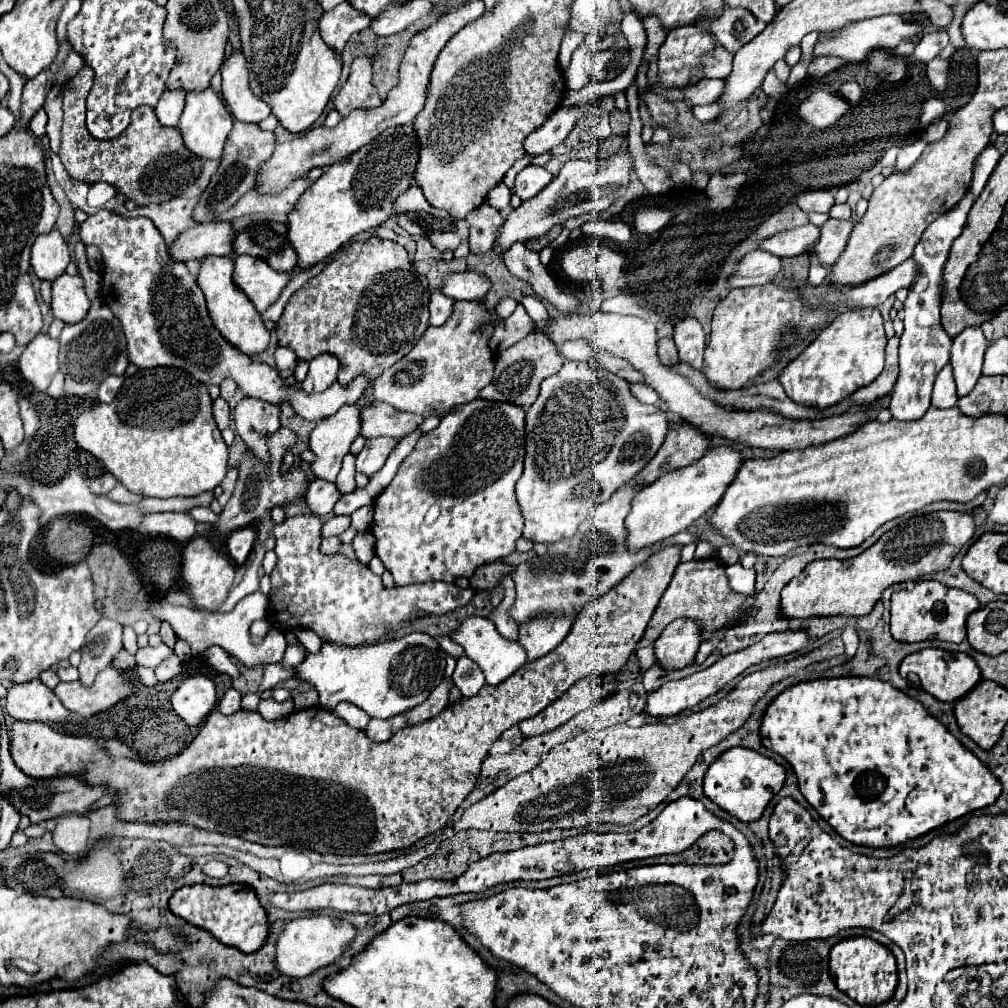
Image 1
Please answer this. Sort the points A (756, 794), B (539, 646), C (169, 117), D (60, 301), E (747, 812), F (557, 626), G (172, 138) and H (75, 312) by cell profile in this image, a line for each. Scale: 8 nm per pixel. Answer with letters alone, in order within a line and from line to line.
A E
B F
C
D H
G

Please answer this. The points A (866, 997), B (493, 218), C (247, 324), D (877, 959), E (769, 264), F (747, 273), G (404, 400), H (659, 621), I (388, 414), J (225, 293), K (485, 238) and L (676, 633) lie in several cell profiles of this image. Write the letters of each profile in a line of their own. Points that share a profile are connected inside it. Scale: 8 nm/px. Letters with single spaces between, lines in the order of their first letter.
A D
B K
C J
E F
G
H
I
L

